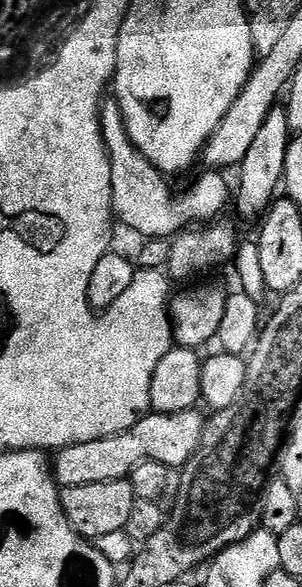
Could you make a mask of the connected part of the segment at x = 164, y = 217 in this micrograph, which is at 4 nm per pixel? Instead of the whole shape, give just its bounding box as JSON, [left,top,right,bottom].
[100,99,232,240]

